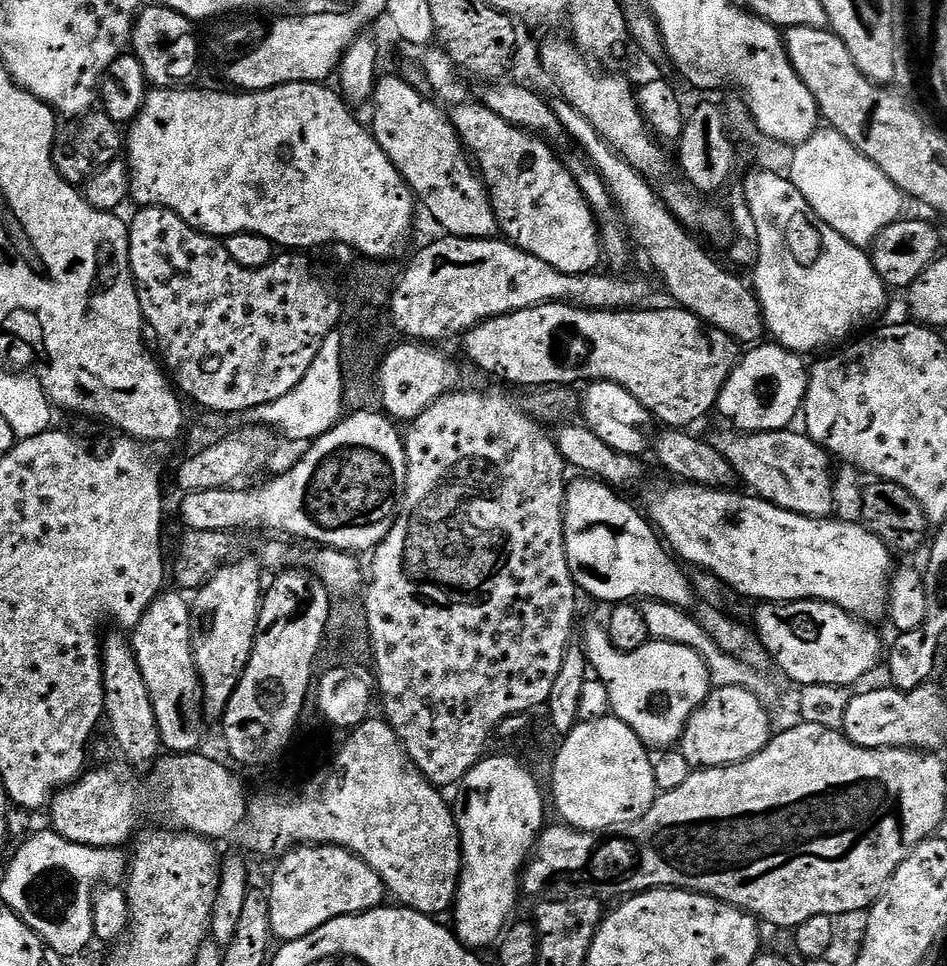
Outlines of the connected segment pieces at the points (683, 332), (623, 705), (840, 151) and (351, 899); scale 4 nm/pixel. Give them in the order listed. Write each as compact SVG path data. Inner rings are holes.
M567 302L539 304L526 310L507 312L505 316L496 316L493 320L483 320L475 328L469 328L463 333L462 341L469 358L482 371L500 380L509 380L512 384L542 384L538 386L573 386L579 380L609 380L638 398L649 417L656 419L657 416L661 425L683 429L695 418L700 408L700 391L716 364L713 333L694 313L682 307L648 307L597 312Z
M603 627L588 628L582 638L584 653L591 671L596 671L598 679L604 683L604 692L608 695L608 704L611 715L617 716L639 738L641 744L672 744L679 741L684 732L684 726L692 713L700 707L702 701L708 699L710 681L708 668L704 660L693 650L669 640L649 639L640 648L631 651L620 651L612 645L607 631Z
M827 126L817 127L809 140L791 149L792 161L786 175L802 194L817 221L830 226L857 248L867 249L887 224L901 219L900 207L906 203L900 189L861 154L849 140Z
M337 844L297 846L283 853L276 862L276 869L272 872L272 889L268 888L266 893L269 930L277 941L287 942L310 935L323 924L342 916L342 910L334 910L334 880L346 880L346 874L350 882L344 882L344 896L348 898L344 916L357 916L385 903L386 889L379 874L361 856L339 848Z

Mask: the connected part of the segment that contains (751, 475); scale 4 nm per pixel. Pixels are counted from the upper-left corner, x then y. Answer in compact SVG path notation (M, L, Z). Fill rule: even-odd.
M727 430L714 447L726 458L733 473L744 479L743 487L762 500L799 516L828 518L832 512L832 484L828 481L829 453L799 431L738 432Z

